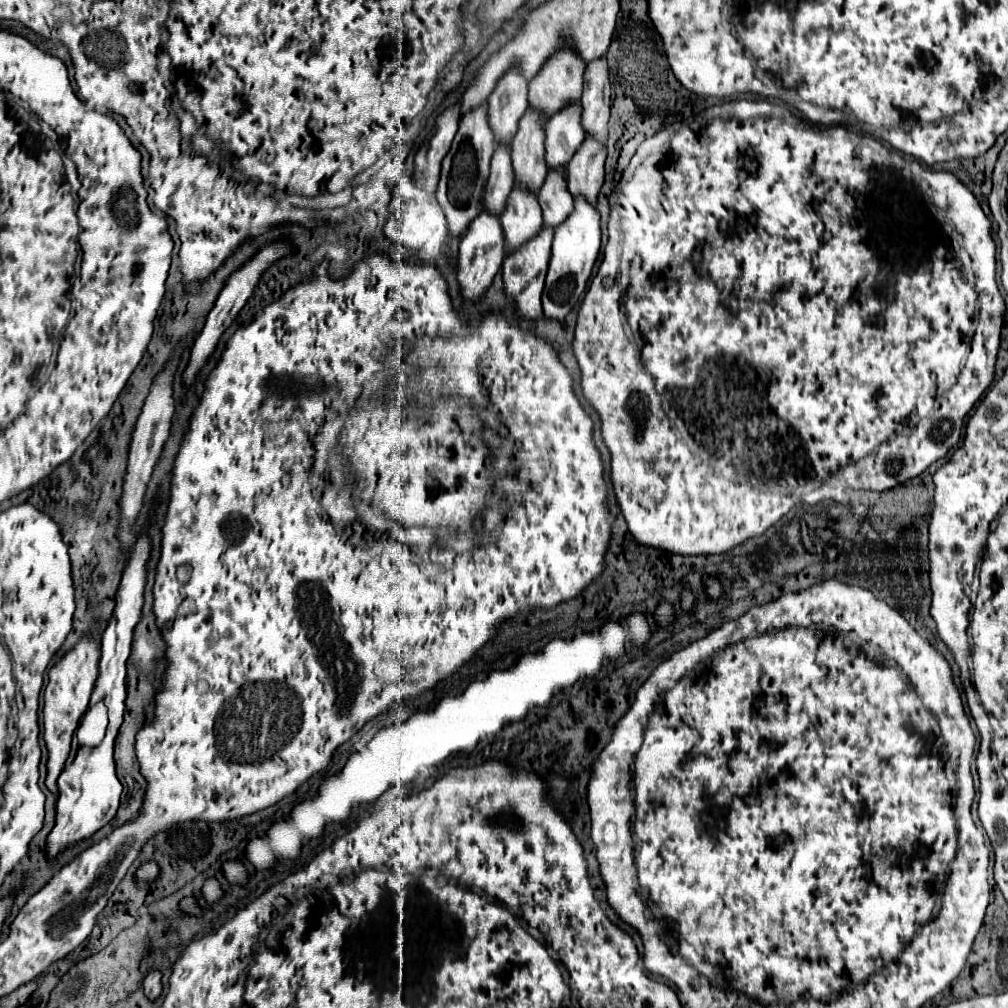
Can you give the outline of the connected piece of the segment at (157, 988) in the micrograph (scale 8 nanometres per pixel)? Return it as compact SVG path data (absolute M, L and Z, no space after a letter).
M157 969L147 971L147 977L143 979L143 989L151 1001L155 1001L161 995L161 973Z

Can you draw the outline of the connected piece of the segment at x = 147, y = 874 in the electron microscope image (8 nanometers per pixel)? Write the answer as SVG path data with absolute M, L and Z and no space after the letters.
M149 861L149 863L145 863L145 865L137 871L137 879L139 879L139 883L147 883L147 881L155 879L155 877L157 877L157 873L159 873L157 863Z

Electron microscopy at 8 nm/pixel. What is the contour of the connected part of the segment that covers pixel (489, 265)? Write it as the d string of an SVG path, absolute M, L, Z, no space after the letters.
M483 209L469 223L467 233L461 237L461 245L459 245L459 285L465 299L477 301L487 291L493 277L501 269L503 259L505 259L505 239L503 239L501 221L497 215L491 215L487 209Z

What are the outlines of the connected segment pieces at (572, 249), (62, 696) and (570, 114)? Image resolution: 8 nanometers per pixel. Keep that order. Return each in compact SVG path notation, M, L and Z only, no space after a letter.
M583 195L575 199L575 209L571 215L555 227L555 239L553 239L553 253L549 261L545 291L543 291L543 313L547 317L563 319L581 299L587 281L591 277L595 259L599 255L601 247L601 217L595 205L591 205Z
M83 637L77 647L73 647L61 661L57 661L49 671L49 683L45 687L45 707L43 707L43 739L49 749L49 763L47 763L47 781L45 785L57 795L57 777L63 771L65 759L71 749L71 737L79 727L81 717L87 711L89 697L93 691L93 683L97 679L97 665L99 665L99 649L93 639Z
M571 103L569 107L559 109L547 123L547 167L567 165L571 161L571 155L585 139L581 115L581 103Z

